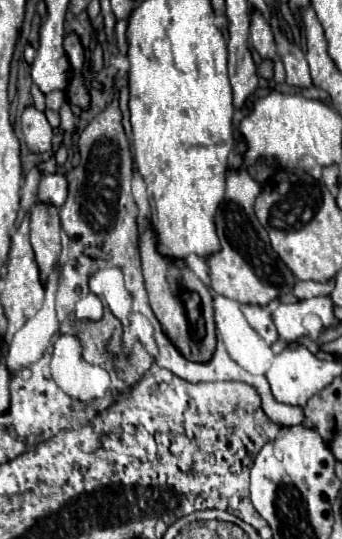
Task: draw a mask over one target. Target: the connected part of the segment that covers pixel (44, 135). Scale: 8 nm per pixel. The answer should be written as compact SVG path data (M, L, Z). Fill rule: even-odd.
M25 107L21 115L21 127L25 135L25 145L33 153L43 153L51 149L51 139L53 139L53 129L45 117L43 111L35 107Z

